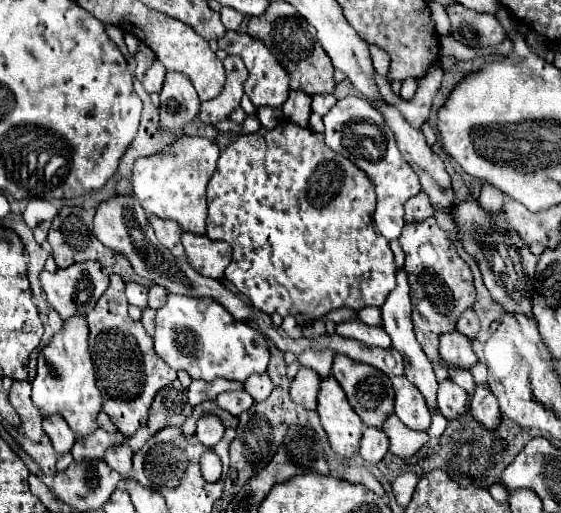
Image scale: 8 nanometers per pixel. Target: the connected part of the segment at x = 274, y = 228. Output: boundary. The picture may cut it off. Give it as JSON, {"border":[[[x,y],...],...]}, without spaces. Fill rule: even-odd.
{"border":[[[280,121],[274,129],[260,127],[256,133],[248,133],[238,137],[232,145],[228,145],[218,159],[218,169],[212,175],[208,183],[208,219],[206,219],[206,235],[210,239],[226,241],[230,243],[234,255],[230,265],[226,267],[226,281],[236,287],[238,293],[242,293],[254,309],[264,311],[268,315],[278,313],[282,317],[292,315],[300,327],[306,323],[320,319],[324,313],[338,309],[338,307],[350,307],[354,311],[366,307],[366,305],[384,305],[388,293],[396,287],[396,265],[394,255],[390,251],[388,241],[382,237],[382,233],[376,229],[376,223],[372,221],[372,213],[376,207],[376,193],[372,181],[366,177],[362,169],[358,169],[352,161],[342,157],[340,153],[334,153],[330,147],[326,147],[322,133],[314,133],[310,129],[304,129],[290,121]]]}

